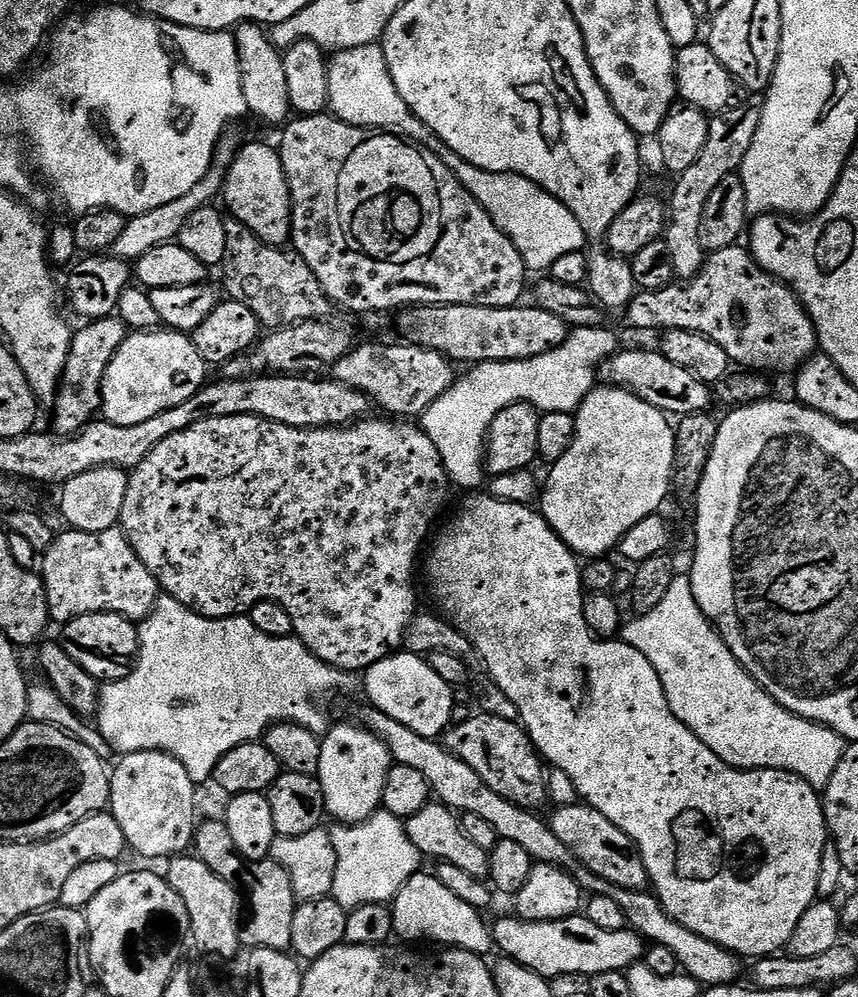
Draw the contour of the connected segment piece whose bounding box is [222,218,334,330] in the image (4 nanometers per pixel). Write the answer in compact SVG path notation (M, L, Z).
M225 219L224 225L226 254L222 265L222 288L227 299L243 302L254 318L258 318L260 325L268 330L289 328L291 324L322 320L333 315L334 305L326 290L322 290L322 282L314 278L314 270L310 270L310 266L306 266L304 259L294 250L262 242L254 230L237 220Z

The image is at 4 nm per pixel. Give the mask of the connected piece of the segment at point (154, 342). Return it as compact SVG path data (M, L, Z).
M153 330L150 332L133 331L118 346L114 358L104 375L102 382L102 405L103 419L114 422L118 426L138 426L138 422L146 422L146 418L154 418L154 414L162 414L162 410L170 410L170 406L178 406L178 402L186 402L190 394L204 387L206 377L210 372L209 365L194 350L191 339L183 332L171 330Z

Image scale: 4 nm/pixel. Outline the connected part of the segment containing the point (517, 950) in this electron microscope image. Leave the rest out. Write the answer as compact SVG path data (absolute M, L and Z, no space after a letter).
M515 914L501 918L491 925L492 943L501 948L507 959L518 962L540 976L551 978L562 974L594 977L607 972L624 972L643 961L646 941L637 932L601 930L583 914L561 920L521 920Z

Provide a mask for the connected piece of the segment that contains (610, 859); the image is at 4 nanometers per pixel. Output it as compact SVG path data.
M583 802L565 808L557 807L555 811L556 813L550 816L554 834L558 834L560 841L572 851L577 861L584 863L581 865L587 871L598 874L598 878L626 890L638 892L649 887L648 871L635 842L625 832L618 830L618 826L614 826L614 822L606 818L606 814L598 814L598 810Z

